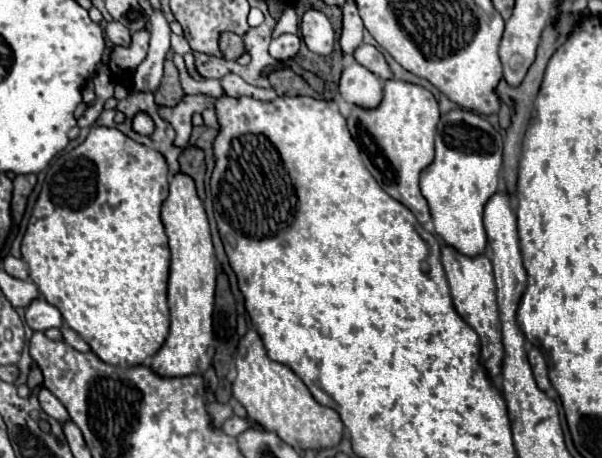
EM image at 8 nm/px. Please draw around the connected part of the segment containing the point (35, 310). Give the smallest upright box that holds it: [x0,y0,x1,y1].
[26,298,64,332]

